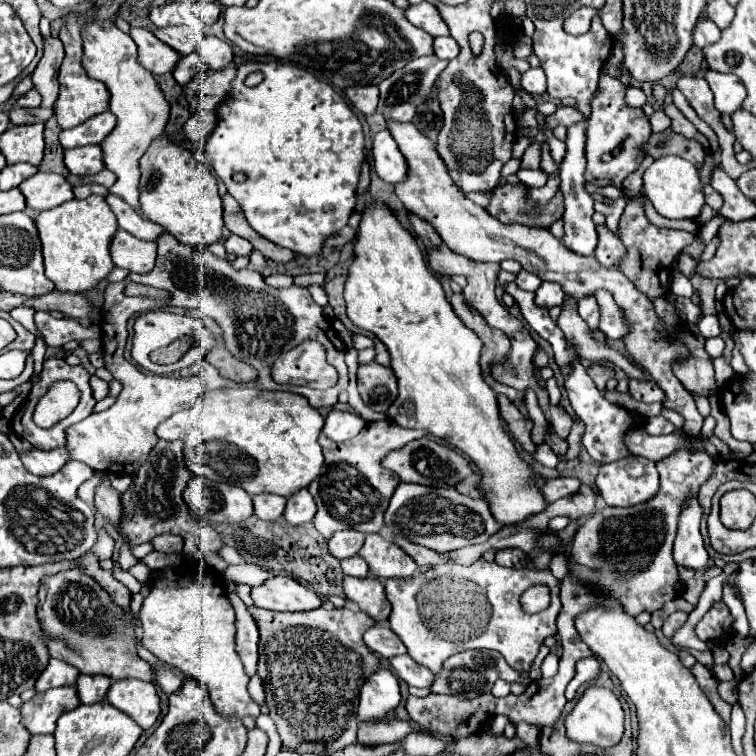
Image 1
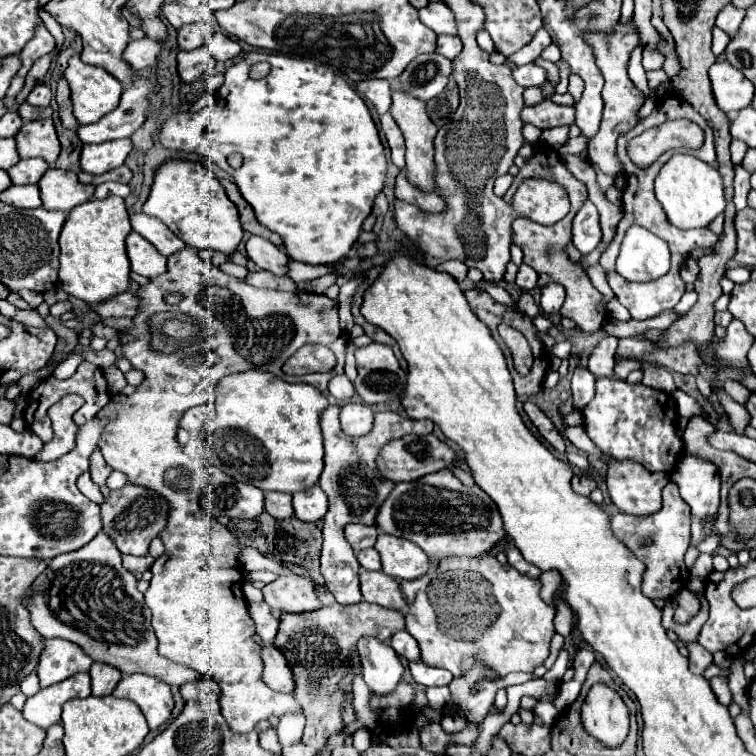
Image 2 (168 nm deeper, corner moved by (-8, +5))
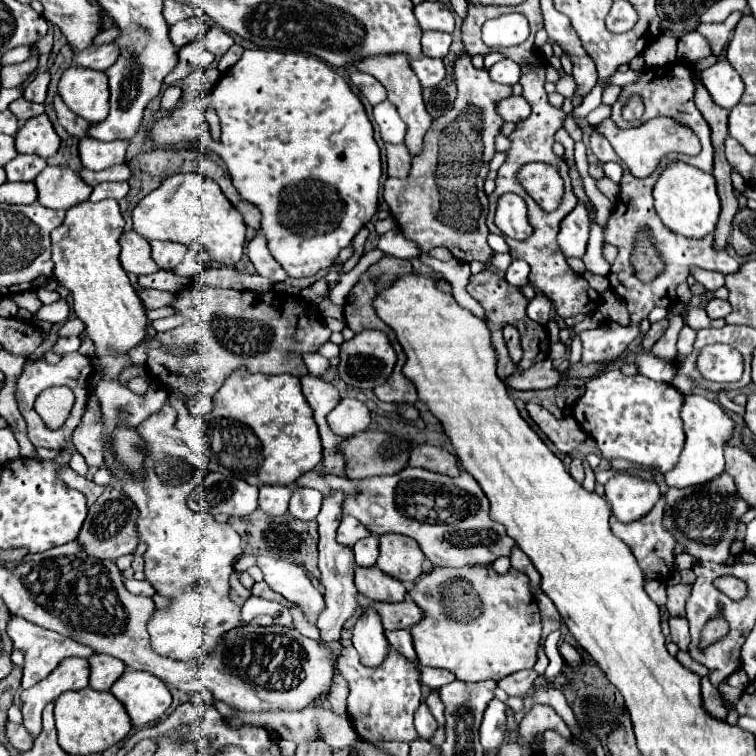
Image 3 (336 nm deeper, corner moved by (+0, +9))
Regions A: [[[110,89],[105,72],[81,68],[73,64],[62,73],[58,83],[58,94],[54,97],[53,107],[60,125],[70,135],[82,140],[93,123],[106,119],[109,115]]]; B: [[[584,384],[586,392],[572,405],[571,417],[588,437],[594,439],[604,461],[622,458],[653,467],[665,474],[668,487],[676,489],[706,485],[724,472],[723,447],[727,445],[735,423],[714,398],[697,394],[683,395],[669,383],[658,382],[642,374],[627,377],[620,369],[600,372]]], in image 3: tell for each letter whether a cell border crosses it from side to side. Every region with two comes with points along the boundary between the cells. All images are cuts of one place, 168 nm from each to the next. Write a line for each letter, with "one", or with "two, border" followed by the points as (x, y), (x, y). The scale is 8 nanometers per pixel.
A: two, border (58, 94), (75, 114), (91, 123)
B: two, border (684, 395), (679, 411), (684, 433), (683, 445), (674, 466), (664, 473)

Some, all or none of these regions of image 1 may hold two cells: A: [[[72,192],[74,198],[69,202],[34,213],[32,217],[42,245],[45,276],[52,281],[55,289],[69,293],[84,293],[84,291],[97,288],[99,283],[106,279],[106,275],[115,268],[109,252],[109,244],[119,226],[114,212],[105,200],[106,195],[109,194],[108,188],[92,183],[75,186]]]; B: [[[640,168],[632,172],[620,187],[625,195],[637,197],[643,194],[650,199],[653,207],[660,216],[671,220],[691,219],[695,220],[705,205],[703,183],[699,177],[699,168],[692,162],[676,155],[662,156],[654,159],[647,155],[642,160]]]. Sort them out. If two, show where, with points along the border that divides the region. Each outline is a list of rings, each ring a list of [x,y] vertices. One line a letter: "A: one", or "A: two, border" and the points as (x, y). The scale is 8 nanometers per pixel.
A: two, border (74, 197), (77, 199), (85, 198), (92, 193), (104, 197)
B: two, border (654, 159), (643, 171), (642, 193)

